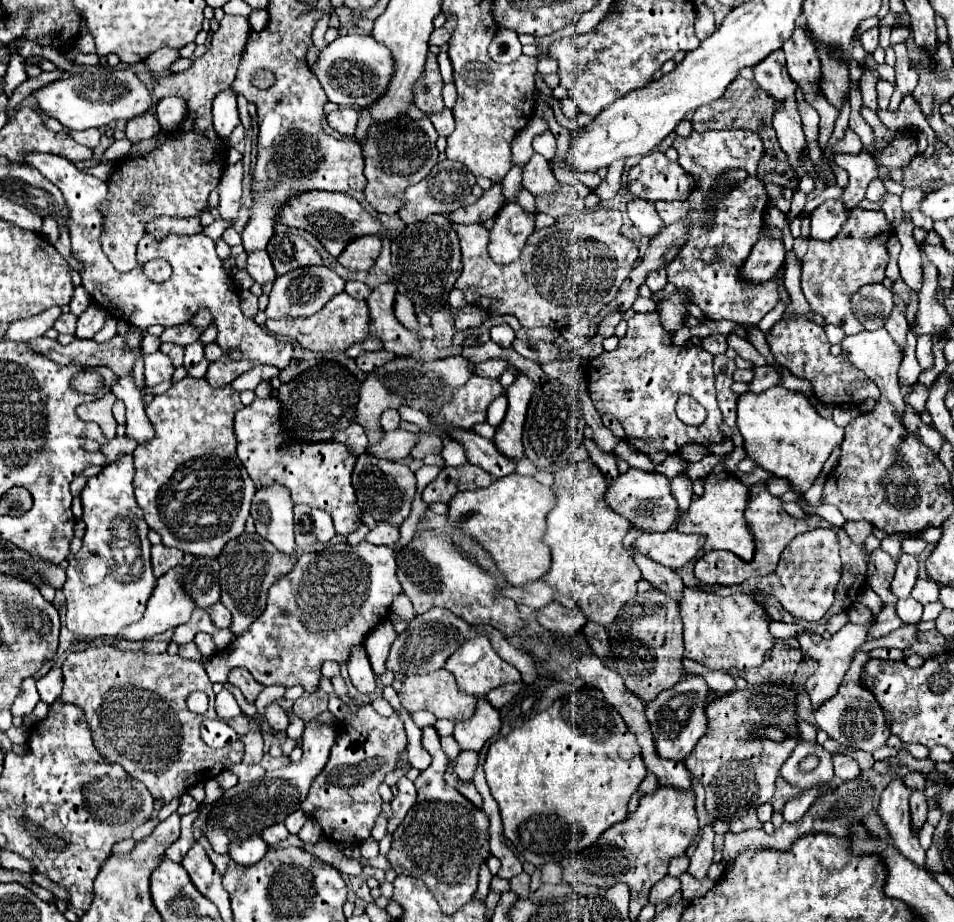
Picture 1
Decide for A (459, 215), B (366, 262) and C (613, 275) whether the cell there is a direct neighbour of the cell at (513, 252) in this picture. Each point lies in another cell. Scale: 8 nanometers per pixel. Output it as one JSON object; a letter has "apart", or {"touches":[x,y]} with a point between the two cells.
{"A":{"touches":[499,209]},"B":"apart","C":{"touches":[511,261]}}

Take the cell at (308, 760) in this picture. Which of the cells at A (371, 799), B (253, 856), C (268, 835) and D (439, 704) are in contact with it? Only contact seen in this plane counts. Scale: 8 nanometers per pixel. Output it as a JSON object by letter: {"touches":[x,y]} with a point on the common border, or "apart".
{"A":{"touches":[322,770]},"B":{"touches":[242,839]},"C":{"touches":[270,826]},"D":"apart"}

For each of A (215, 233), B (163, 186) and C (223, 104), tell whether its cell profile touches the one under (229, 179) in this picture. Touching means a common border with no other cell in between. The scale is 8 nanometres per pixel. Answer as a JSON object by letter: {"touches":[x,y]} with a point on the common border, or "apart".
{"A":{"touches":[226,221]},"B":{"touches":[222,175]},"C":"apart"}

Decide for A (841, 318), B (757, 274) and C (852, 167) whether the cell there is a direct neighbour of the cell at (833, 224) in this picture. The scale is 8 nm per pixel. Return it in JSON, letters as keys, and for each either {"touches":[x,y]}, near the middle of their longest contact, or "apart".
{"A":{"touches":[835,235]},"B":"apart","C":{"touches":[843,205]}}

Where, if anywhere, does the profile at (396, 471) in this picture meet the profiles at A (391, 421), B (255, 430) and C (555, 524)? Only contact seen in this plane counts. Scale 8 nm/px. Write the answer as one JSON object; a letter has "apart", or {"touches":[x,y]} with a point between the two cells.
{"A":"apart","B":{"touches":[354,488]},"C":"apart"}

